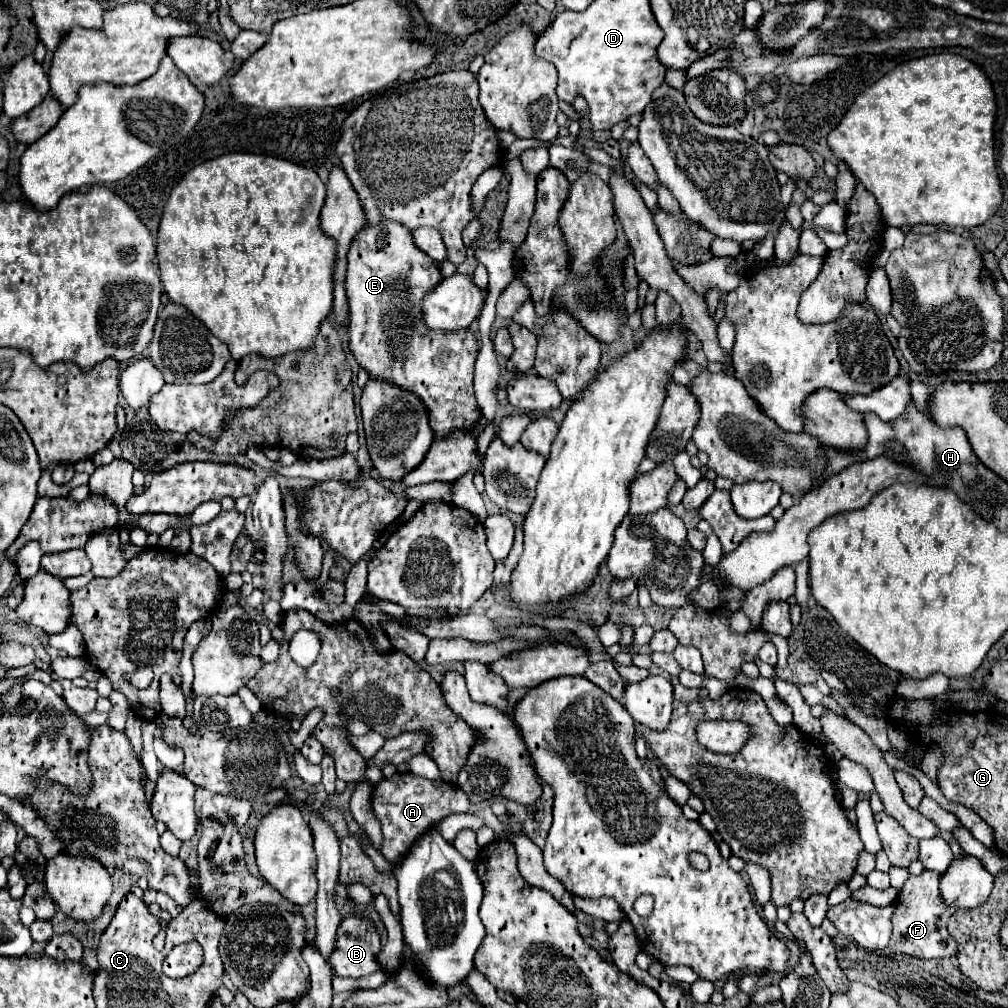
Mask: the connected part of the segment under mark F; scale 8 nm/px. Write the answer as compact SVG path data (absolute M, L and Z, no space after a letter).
M923 870L919 876L909 876L899 898L895 900L893 936L889 942L891 952L901 952L917 958L945 958L957 952L957 944L947 932L947 920L953 910L943 902L939 892L939 872Z

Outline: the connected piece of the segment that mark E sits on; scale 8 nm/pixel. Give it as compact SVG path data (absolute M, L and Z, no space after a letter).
M397 222L365 226L353 240L347 262L345 290L349 300L349 346L359 366L373 378L387 378L387 382L417 392L429 410L429 424L435 430L435 436L445 436L451 430L471 430L481 416L473 392L477 338L471 330L429 330L425 322L421 322L421 294L425 294L433 282L441 280L437 264L413 244L411 230Z

